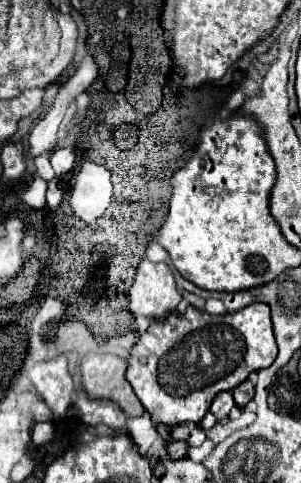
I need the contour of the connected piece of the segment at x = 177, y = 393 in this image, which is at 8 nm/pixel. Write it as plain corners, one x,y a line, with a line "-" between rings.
254,303
242,311
226,315
210,315
190,305
184,313
170,311
164,321
152,321
148,331
138,337
130,351
126,381
132,385
144,409
152,415
154,425
198,423
220,391
232,391
244,383
252,371
270,367
276,359
276,353
278,349
272,333
270,307
266,303

